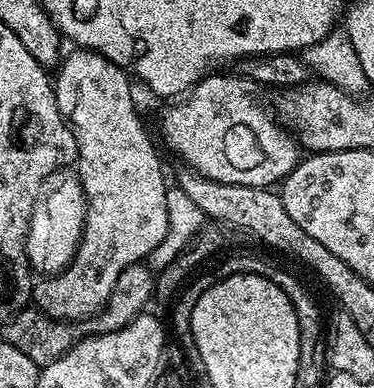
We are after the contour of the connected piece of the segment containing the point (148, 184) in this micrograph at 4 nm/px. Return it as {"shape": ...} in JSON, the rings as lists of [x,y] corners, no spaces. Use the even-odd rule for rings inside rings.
{"shape":[[[73,48],[73,51],[64,55],[59,69],[55,74],[55,89],[57,92],[57,107],[65,121],[73,129],[73,135],[77,141],[77,160],[75,163],[75,173],[81,179],[82,190],[85,193],[85,226],[81,234],[81,242],[78,244],[77,253],[72,258],[72,262],[66,266],[60,273],[54,273],[46,277],[46,282],[38,281],[31,295],[32,301],[39,307],[41,313],[48,314],[49,317],[58,320],[85,320],[97,313],[104,306],[105,302],[111,296],[115,286],[115,280],[119,280],[119,272],[131,264],[148,259],[151,251],[156,248],[167,234],[167,183],[165,183],[165,174],[161,171],[161,158],[157,155],[157,150],[153,147],[153,142],[149,139],[147,131],[141,127],[141,118],[137,115],[137,106],[133,103],[133,90],[129,87],[131,78],[120,66],[116,66],[111,60],[104,58],[102,54],[96,54],[93,50],[84,48]]]}

